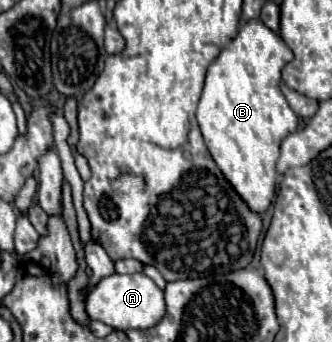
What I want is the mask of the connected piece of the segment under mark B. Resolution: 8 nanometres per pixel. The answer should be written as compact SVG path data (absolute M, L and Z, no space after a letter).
M260 21L244 23L238 35L222 49L220 57L208 67L206 83L196 111L196 119L200 123L200 131L212 159L226 175L226 181L250 207L250 211L258 215L262 215L270 207L276 195L276 161L280 157L280 143L298 127L298 117L280 91L280 71L288 61L292 61L292 57L294 55L286 47L286 43L266 25L262 25Z

